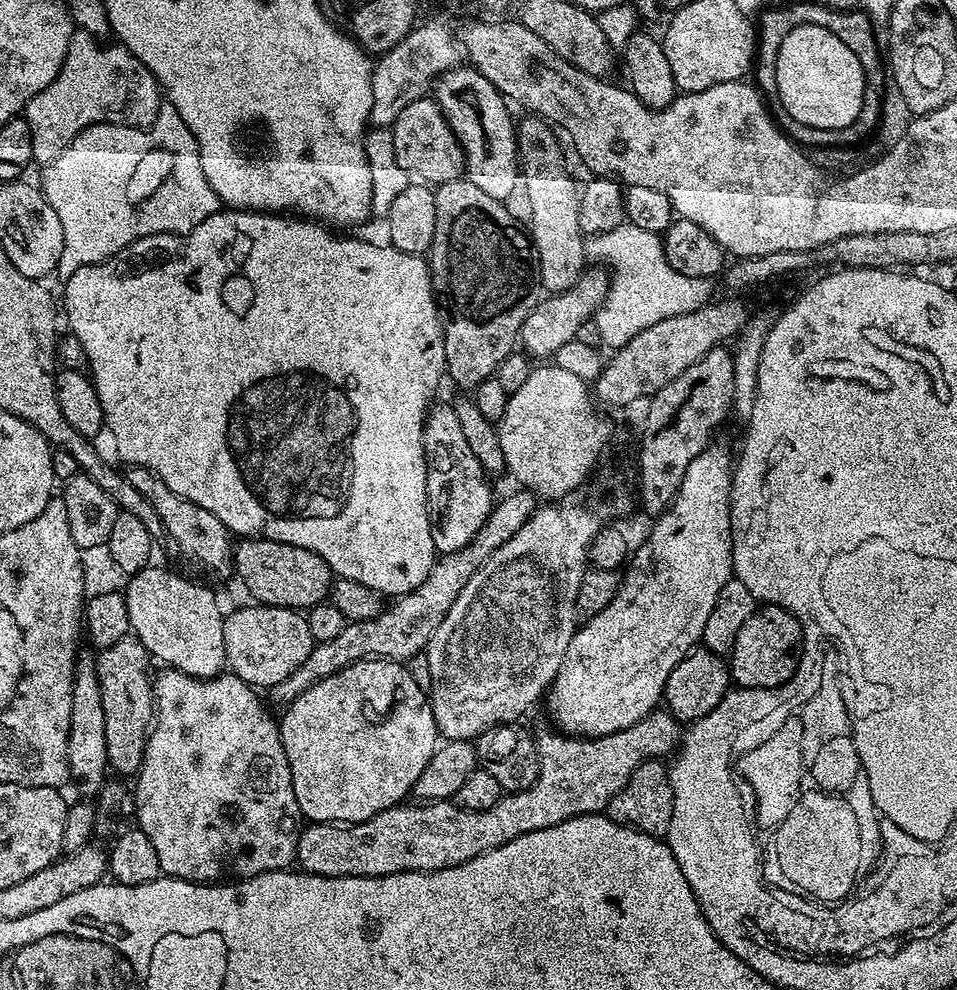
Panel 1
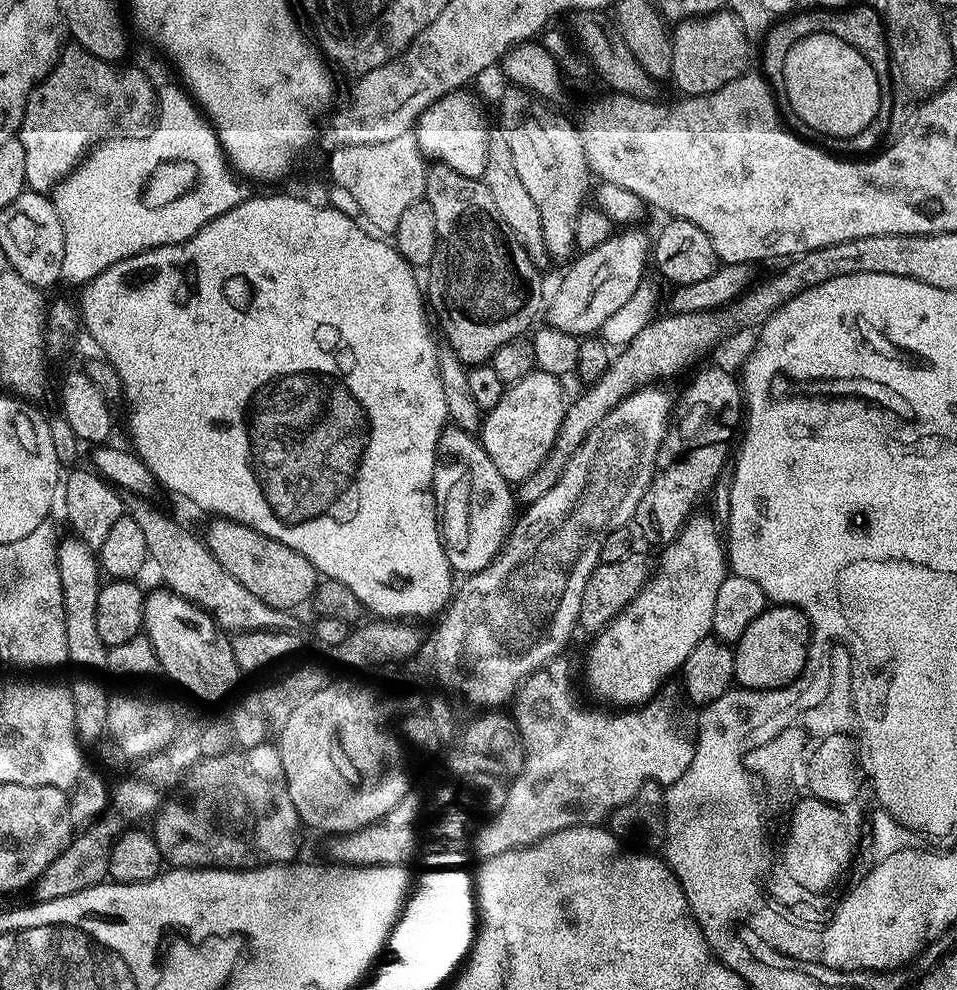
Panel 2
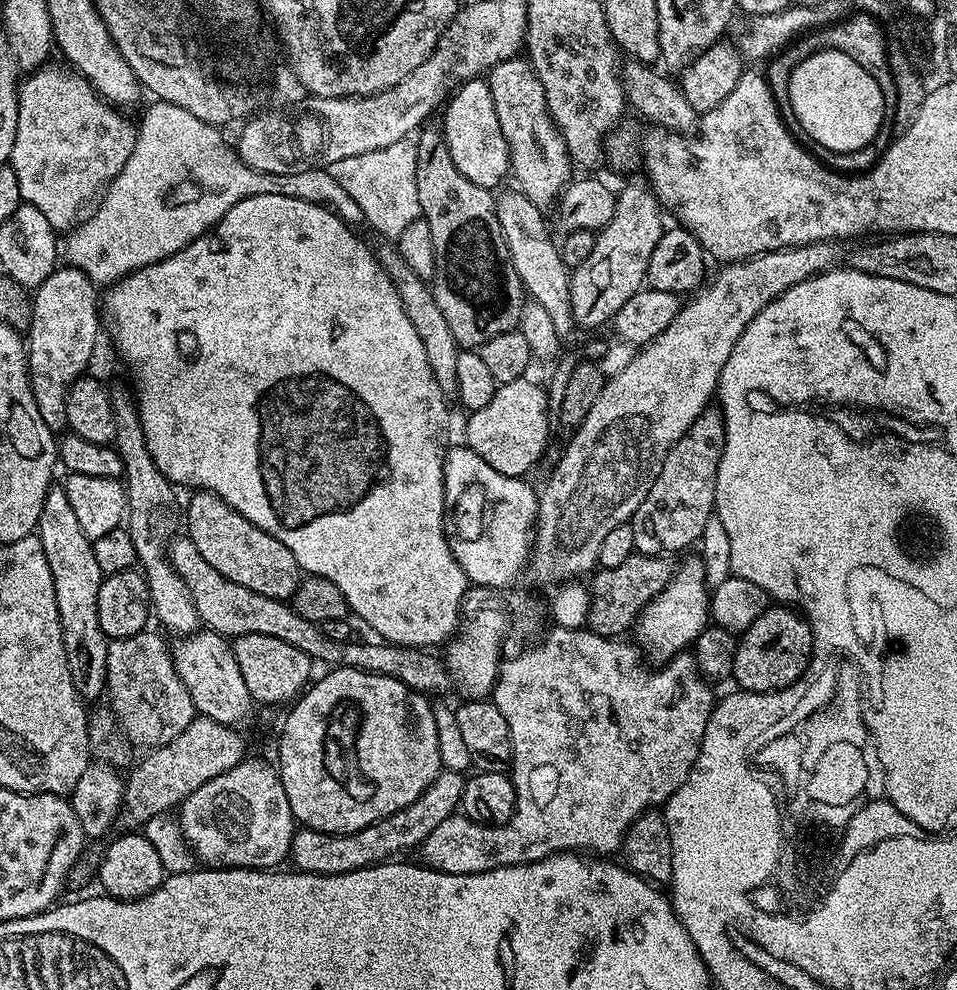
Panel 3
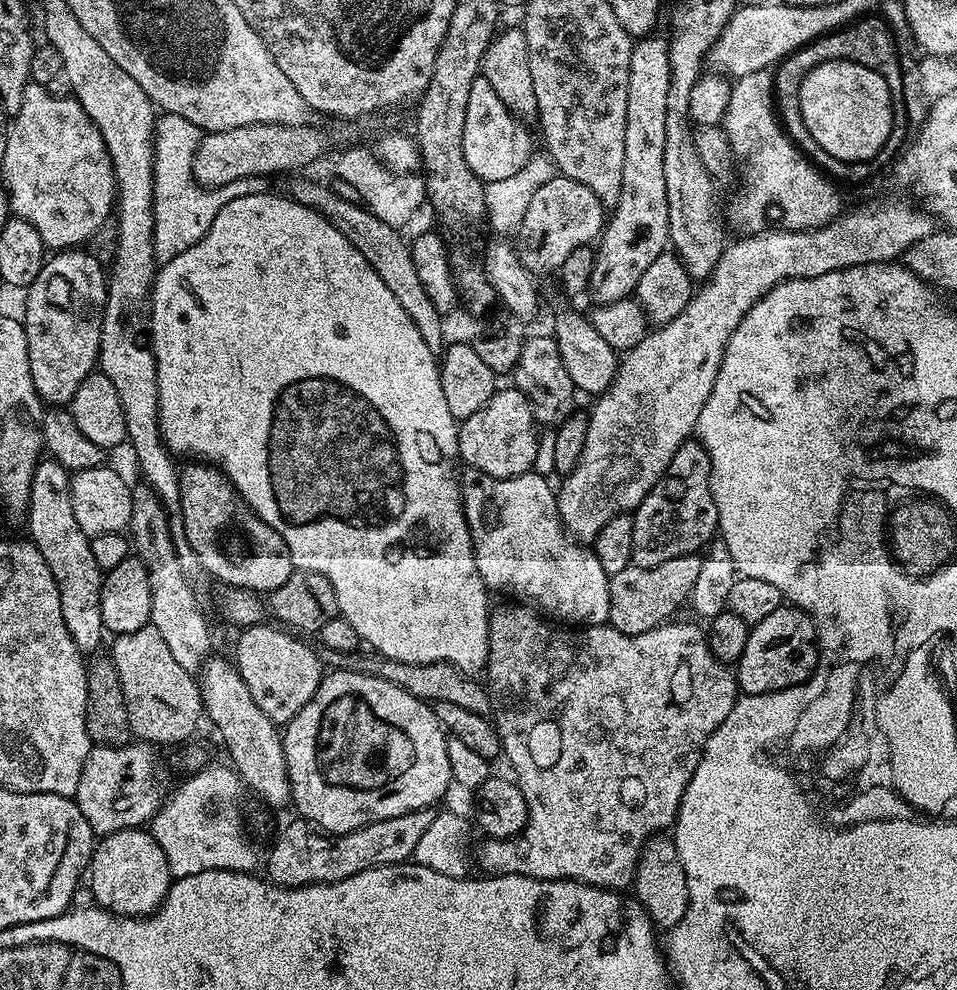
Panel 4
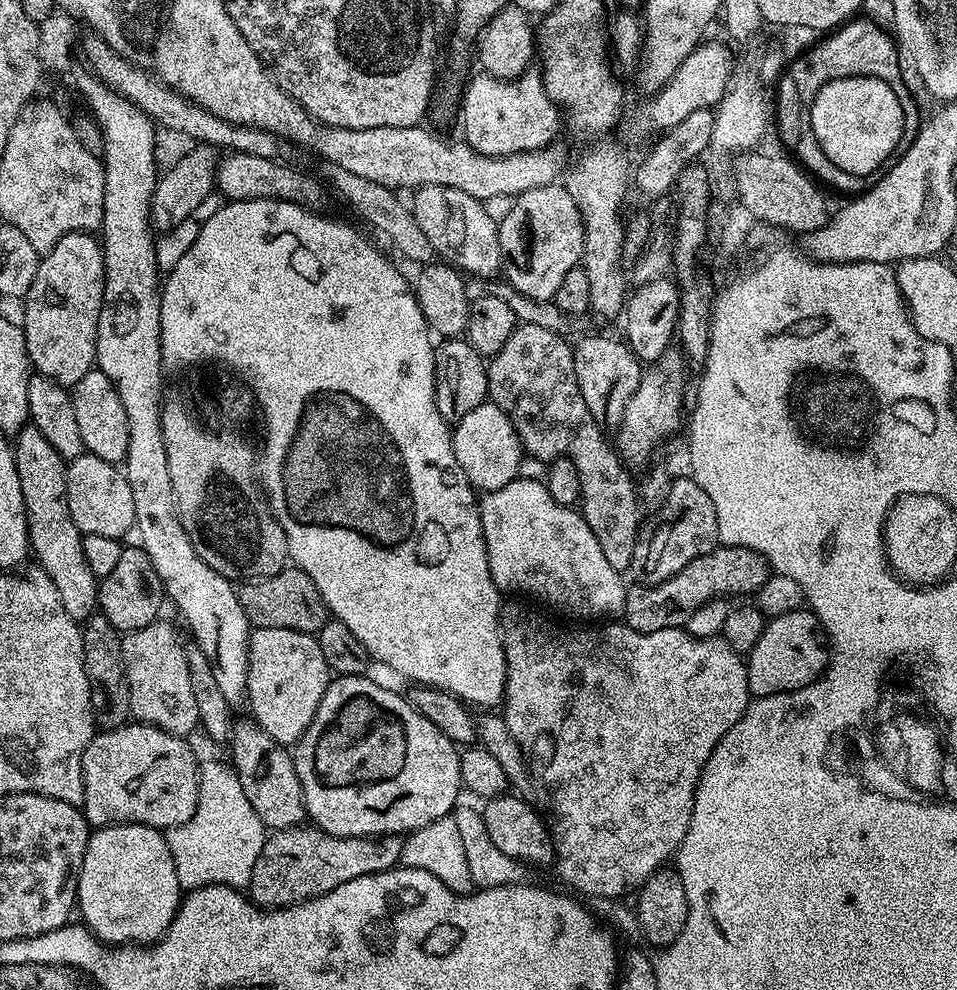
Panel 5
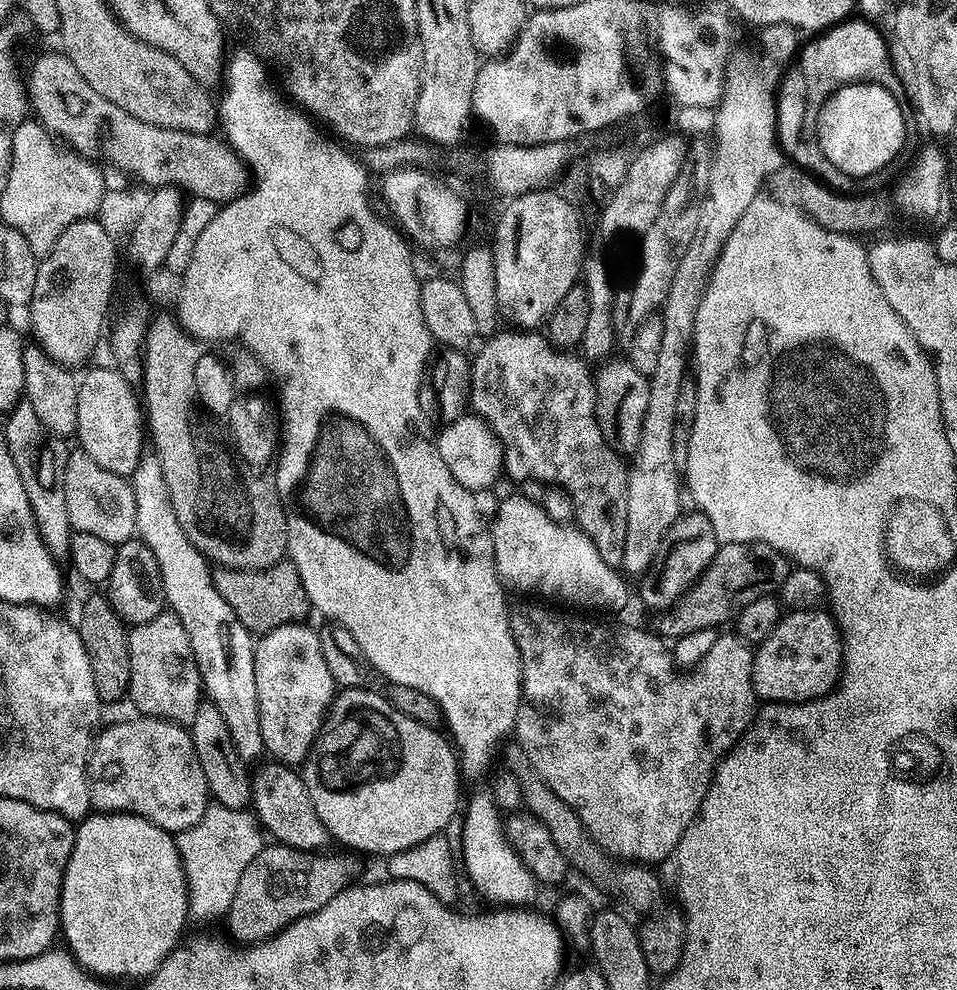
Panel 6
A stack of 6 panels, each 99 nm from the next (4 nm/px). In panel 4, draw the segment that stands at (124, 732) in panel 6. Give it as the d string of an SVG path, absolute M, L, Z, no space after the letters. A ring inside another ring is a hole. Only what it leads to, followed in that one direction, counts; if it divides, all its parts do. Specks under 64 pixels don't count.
M129 742L119 748L101 744L88 751L74 799L93 833L105 837L112 832L138 828L147 825L159 811L162 805L160 776L156 773L156 756L151 751L155 752L144 742Z

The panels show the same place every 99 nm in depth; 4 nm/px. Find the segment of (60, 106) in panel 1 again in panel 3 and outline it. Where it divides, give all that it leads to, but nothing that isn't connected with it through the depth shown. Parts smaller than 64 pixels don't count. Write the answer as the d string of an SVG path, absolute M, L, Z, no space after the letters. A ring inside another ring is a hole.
M48 67L35 69L25 79L29 80L19 85L18 130L14 134L10 163L18 178L21 201L40 210L46 216L46 221L50 222L50 226L57 233L64 234L89 215L106 185L122 170L134 150L138 132L134 124L120 113L123 111L109 104L94 85L75 68Z

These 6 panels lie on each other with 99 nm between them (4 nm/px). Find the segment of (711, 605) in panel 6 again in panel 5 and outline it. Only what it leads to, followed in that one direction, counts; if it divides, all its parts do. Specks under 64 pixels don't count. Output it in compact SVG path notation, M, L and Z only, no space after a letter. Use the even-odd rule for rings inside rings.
M717 546L712 552L702 554L702 558L694 558L690 566L682 566L682 570L678 570L674 578L666 578L666 582L629 587L622 620L635 632L684 628L687 620L715 596L755 594L769 575L768 560L754 550Z

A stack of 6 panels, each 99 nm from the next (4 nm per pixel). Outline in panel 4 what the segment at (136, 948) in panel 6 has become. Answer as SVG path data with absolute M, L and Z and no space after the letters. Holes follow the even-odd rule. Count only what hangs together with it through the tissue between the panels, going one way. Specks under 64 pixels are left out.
M143 827L127 828L121 832L112 832L103 837L95 845L90 865L90 880L92 876L92 896L97 905L106 912L117 916L135 916L147 918L163 904L168 887L172 885L174 877L167 868L166 855L162 847L154 840L151 833Z

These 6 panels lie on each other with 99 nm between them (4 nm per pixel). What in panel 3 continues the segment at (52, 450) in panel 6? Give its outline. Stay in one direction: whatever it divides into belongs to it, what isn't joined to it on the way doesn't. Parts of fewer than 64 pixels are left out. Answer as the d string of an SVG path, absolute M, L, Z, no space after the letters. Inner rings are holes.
M53 486L48 489L42 502L38 535L42 550L46 550L46 562L50 562L50 574L54 574L54 594L62 626L62 642L66 646L66 658L76 683L76 692L81 700L91 702L105 695L108 682L106 654L110 641L98 622L98 590L102 573L98 558L94 558L92 541L82 534L82 526L78 526L78 517L63 487Z

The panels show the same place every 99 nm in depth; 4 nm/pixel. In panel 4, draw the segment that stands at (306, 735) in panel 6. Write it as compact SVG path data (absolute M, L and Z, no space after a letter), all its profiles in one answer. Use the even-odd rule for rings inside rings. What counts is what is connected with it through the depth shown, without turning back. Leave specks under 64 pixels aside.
M255 624L237 635L240 637L236 640L234 663L262 714L269 716L277 726L283 726L310 702L310 698L314 698L322 679L322 656L304 641L307 639L280 626L271 628L270 624Z

